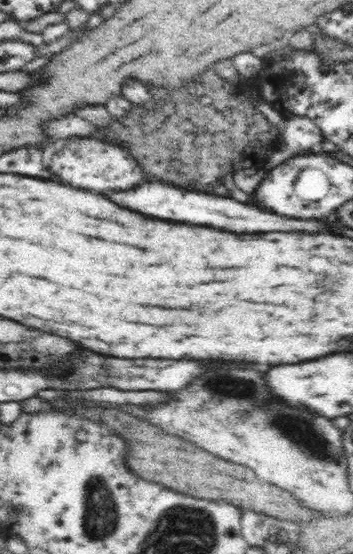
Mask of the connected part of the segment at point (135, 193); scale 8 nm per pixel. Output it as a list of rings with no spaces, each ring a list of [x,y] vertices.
[[[151,182],[143,184],[131,190],[123,192],[103,192],[109,200],[115,204],[153,216],[153,218],[163,218],[163,220],[175,220],[175,222],[187,222],[187,224],[199,224],[199,226],[213,226],[219,230],[229,230],[237,234],[251,234],[251,232],[323,232],[323,224],[317,220],[289,220],[271,212],[263,212],[253,206],[245,206],[237,200],[231,198],[221,198],[213,194],[199,194],[199,192],[189,192],[177,186],[167,186],[163,182]]]

